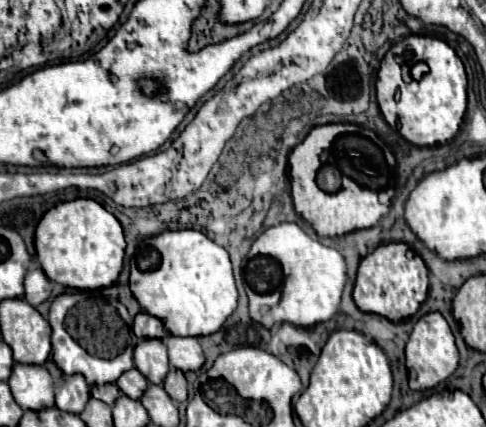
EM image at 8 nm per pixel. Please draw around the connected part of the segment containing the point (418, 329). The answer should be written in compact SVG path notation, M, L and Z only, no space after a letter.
M427 313L415 323L415 327L409 335L409 341L405 345L405 357L407 357L405 365L415 377L413 385L409 385L411 391L431 389L431 387L439 385L441 381L445 381L457 369L459 353L455 347L455 337L441 313Z

